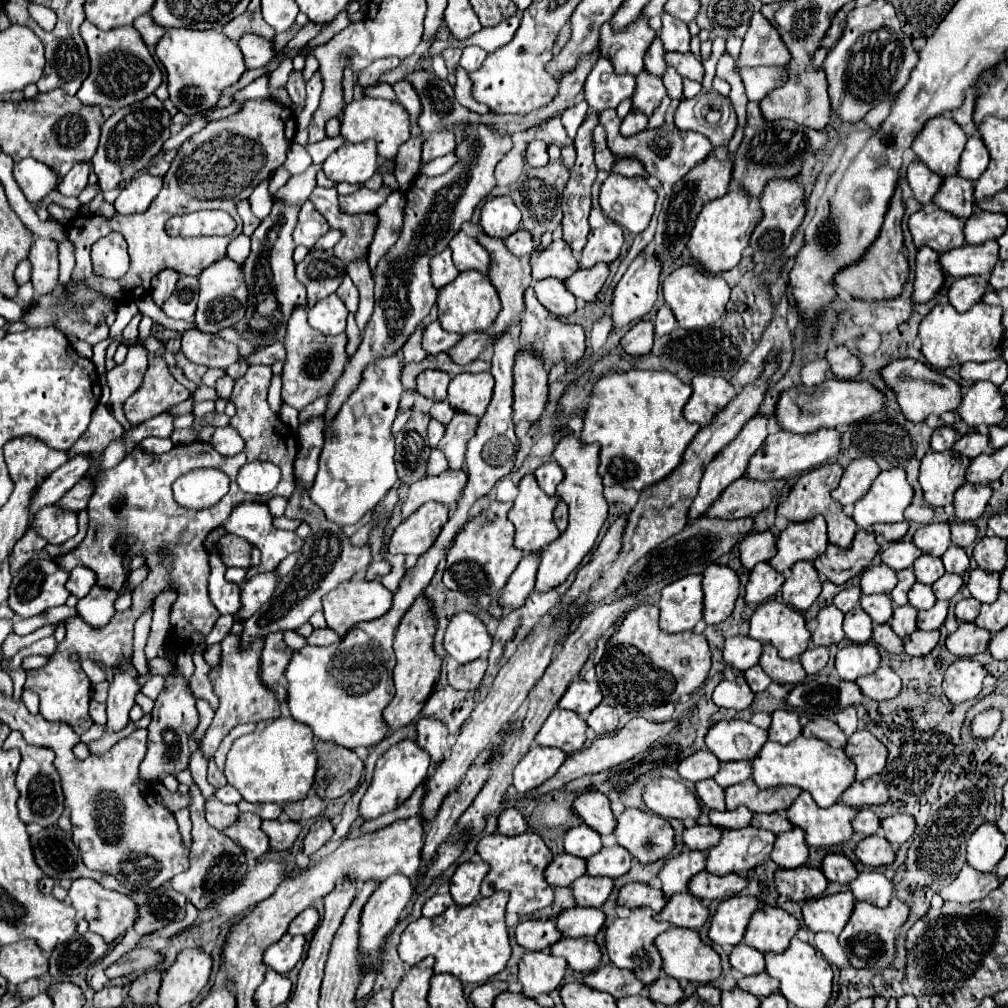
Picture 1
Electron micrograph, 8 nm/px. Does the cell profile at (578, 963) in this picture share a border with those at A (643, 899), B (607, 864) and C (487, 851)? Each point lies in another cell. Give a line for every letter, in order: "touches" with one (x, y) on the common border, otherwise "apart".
A: apart
B: apart
C: apart

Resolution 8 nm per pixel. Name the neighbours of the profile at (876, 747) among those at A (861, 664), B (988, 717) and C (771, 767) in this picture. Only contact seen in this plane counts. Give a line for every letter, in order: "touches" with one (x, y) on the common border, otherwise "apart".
A: apart
B: apart
C: touches (851, 762)

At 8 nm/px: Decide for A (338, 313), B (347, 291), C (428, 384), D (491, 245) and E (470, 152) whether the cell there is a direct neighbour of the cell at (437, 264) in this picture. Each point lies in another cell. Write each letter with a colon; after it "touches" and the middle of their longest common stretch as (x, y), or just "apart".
A: apart
B: apart
C: apart
D: apart
E: touches (438, 252)

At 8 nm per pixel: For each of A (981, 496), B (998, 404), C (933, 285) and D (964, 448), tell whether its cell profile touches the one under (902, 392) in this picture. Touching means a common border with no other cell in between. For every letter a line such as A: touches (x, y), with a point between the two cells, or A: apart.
A: apart
B: touches (960, 403)
C: apart
D: apart

